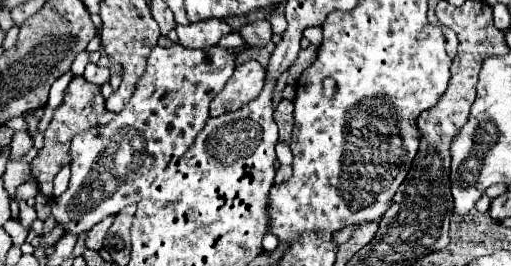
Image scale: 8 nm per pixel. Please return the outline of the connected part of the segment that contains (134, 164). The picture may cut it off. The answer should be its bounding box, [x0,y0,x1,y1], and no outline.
[51,43,235,235]

